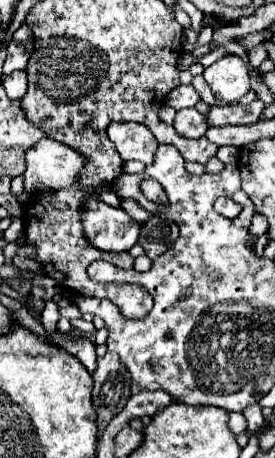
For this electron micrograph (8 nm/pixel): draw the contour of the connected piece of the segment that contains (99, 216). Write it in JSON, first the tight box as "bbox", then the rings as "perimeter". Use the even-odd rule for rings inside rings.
{"bbox":[82,199,140,253],"perimeter":[[[86,199],[86,207],[82,207],[82,229],[90,245],[106,253],[130,251],[140,233],[138,221],[124,209],[110,207],[98,199]]]}

